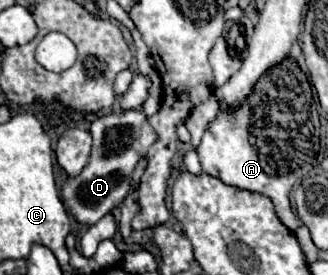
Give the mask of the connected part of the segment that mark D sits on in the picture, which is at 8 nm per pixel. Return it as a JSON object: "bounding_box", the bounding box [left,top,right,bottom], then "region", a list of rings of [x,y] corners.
{"bounding_box":[63,110,157,224],"region":[[[123,110],[119,114],[107,114],[95,118],[89,126],[93,136],[93,148],[87,168],[75,178],[67,180],[63,186],[63,200],[83,224],[95,224],[103,216],[113,214],[115,208],[127,198],[131,190],[133,170],[157,142],[157,132],[151,128],[147,114],[143,110]]]}

